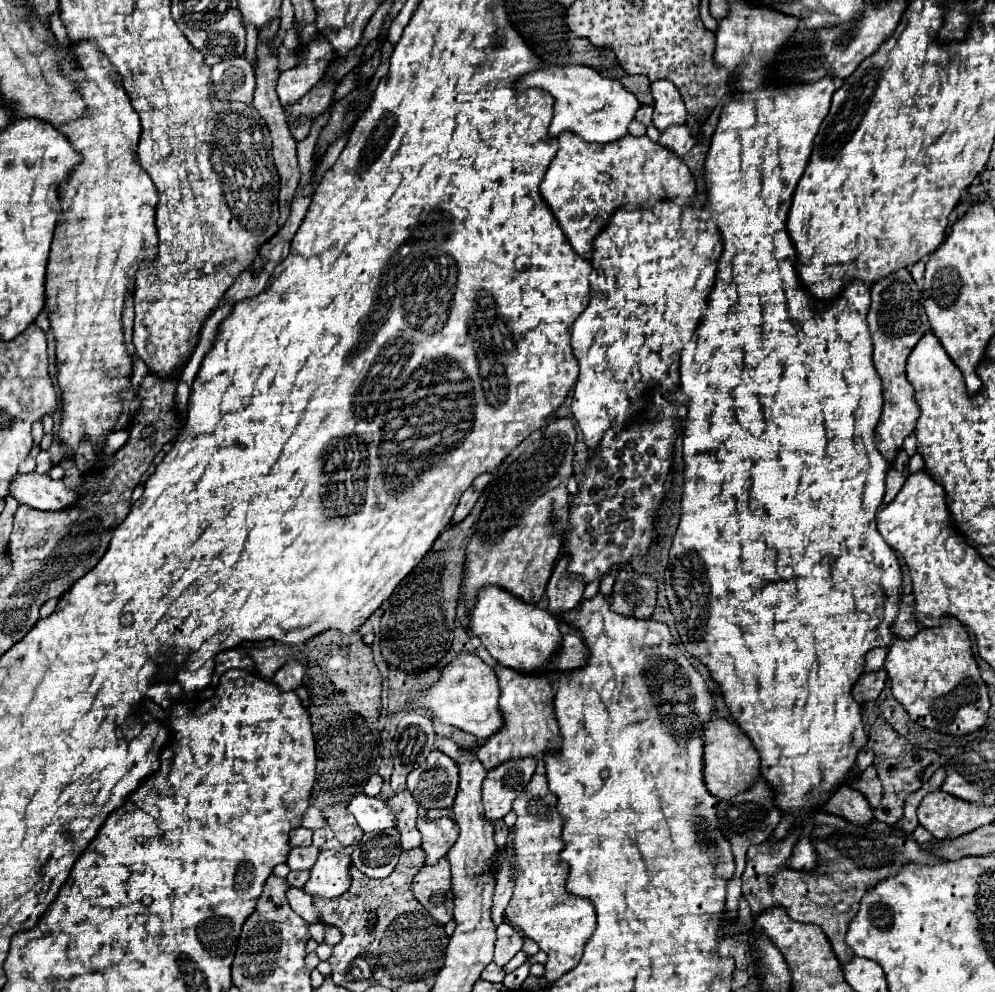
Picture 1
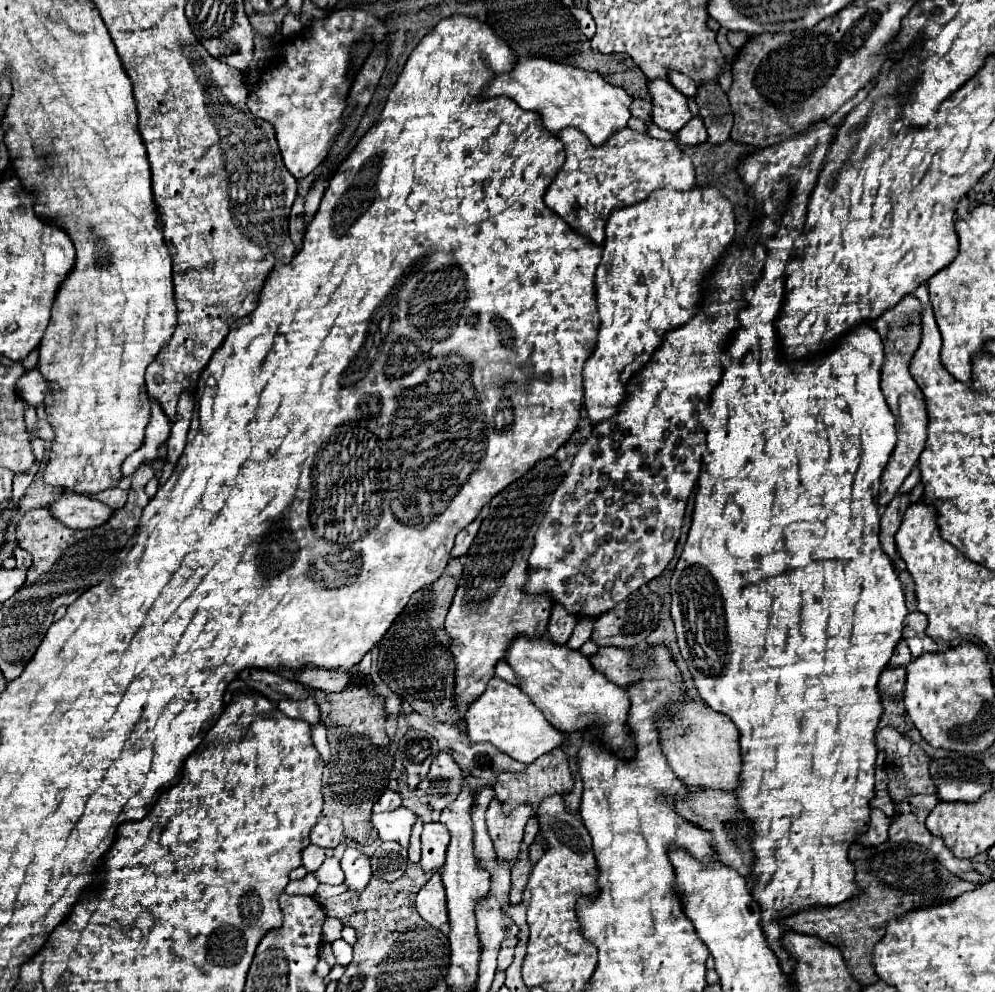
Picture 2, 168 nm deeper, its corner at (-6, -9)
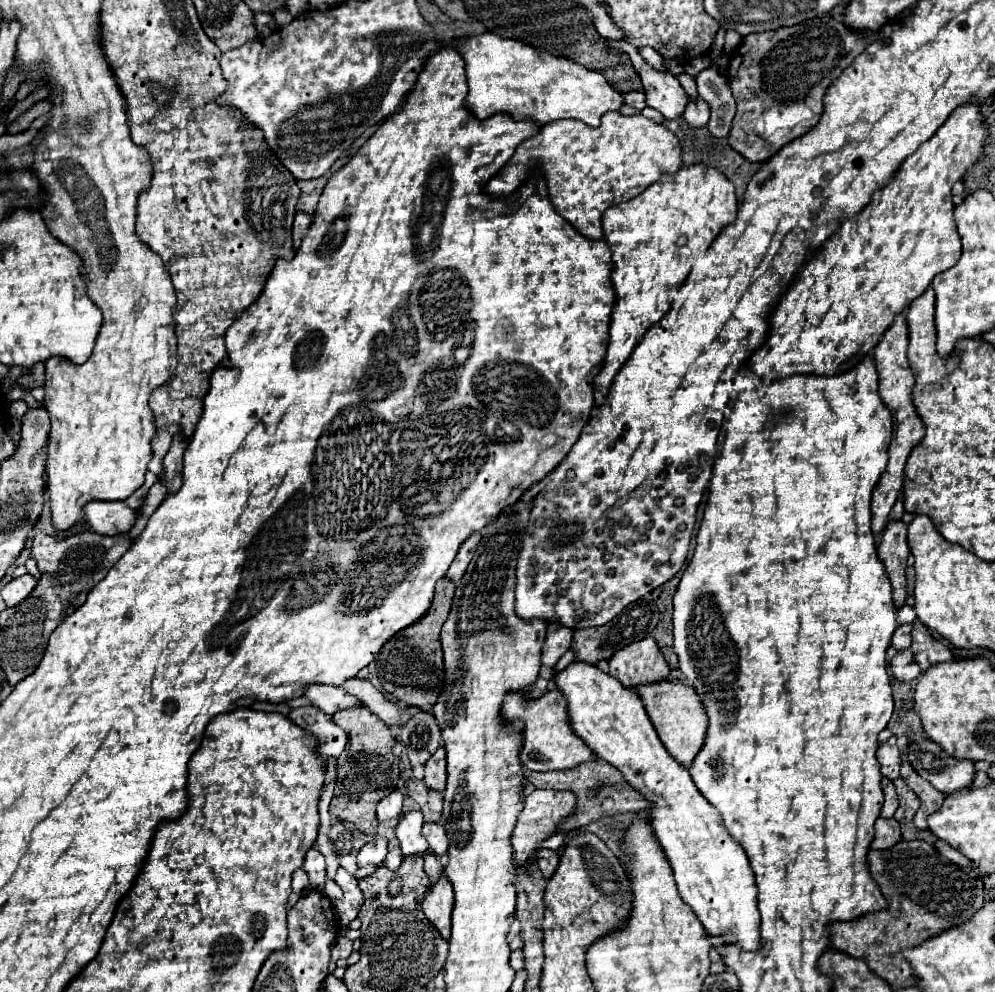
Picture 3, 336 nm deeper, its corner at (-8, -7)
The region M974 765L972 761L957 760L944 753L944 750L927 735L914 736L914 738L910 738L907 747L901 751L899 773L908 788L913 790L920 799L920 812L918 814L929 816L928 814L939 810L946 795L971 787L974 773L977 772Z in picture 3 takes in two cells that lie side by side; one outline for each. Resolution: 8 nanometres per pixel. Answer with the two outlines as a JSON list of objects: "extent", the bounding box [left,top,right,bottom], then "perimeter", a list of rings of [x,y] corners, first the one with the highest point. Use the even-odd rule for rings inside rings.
[{"extent":[904,736,975,795],"perimeter":[[[929,736],[910,738],[904,750],[913,770],[940,792],[948,795],[971,787],[975,764],[944,753]]]},{"extent":[899,750,947,816],"perimeter":[[[905,750],[901,751],[899,773],[906,785],[908,785],[908,788],[913,790],[913,792],[918,795],[918,799],[920,799],[920,812],[918,812],[918,814],[929,816],[928,814],[939,810],[947,794],[934,788],[930,782],[925,781],[925,778],[922,778],[913,770],[910,762],[908,762]]]}]

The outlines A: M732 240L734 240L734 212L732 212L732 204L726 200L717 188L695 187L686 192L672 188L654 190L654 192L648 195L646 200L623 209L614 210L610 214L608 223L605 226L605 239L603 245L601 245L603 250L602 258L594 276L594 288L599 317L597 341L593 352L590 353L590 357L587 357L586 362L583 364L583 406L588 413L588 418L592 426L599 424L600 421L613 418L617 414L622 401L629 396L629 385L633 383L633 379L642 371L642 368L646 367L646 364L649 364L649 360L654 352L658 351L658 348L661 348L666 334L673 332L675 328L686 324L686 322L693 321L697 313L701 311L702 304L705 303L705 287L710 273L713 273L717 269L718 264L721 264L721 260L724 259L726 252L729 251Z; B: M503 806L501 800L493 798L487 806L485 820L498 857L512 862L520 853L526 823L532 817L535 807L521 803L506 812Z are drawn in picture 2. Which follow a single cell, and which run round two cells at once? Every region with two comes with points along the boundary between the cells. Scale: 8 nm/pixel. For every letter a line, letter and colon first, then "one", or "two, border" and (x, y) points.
A: one
B: one

